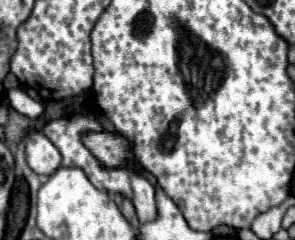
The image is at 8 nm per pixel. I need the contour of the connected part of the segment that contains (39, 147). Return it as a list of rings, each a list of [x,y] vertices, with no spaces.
[[[29,132],[25,138],[27,164],[41,176],[51,176],[61,166],[61,152],[41,132]]]

